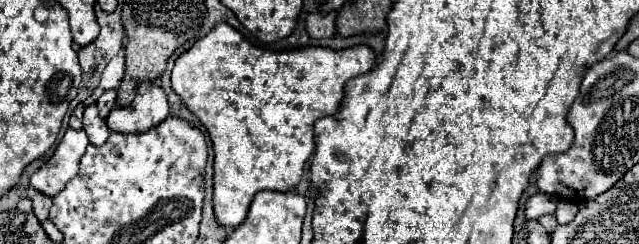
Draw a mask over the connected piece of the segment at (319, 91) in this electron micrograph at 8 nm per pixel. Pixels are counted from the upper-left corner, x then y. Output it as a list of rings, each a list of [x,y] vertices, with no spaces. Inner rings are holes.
[[[217,23],[205,37],[197,39],[173,67],[173,91],[205,125],[215,151],[215,217],[221,225],[237,227],[249,211],[257,191],[291,191],[303,175],[303,167],[315,151],[313,123],[325,115],[339,111],[345,99],[345,83],[355,75],[375,67],[375,51],[367,45],[347,49],[329,47],[299,47],[287,51],[269,51],[251,45],[237,29],[227,23]]]

